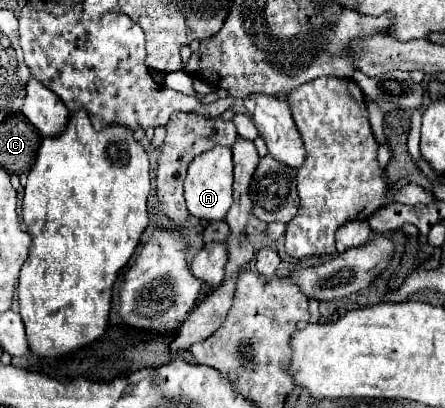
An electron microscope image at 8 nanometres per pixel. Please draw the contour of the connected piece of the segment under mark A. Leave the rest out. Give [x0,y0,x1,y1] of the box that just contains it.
[184,147,232,221]

